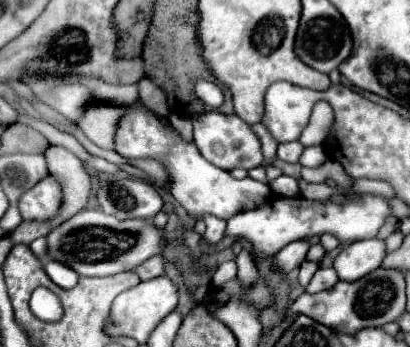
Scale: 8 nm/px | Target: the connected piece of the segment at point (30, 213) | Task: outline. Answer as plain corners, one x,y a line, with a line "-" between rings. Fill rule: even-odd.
45,176
19,198
19,214
23,220
53,220
61,210
61,184
53,176

